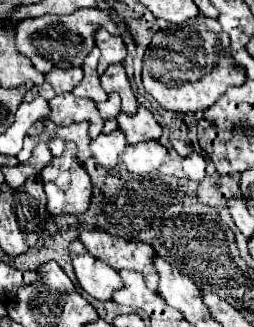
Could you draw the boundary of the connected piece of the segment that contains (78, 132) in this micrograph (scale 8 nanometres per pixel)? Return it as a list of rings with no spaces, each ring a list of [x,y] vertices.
[[[74,123],[74,125],[68,125],[68,127],[60,127],[58,135],[64,139],[64,141],[72,141],[76,143],[78,147],[78,161],[84,163],[92,157],[88,145],[90,145],[90,137],[88,137],[88,123]]]

